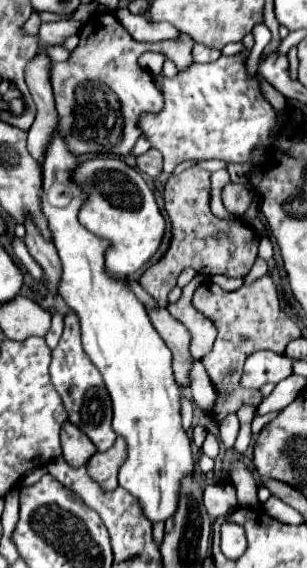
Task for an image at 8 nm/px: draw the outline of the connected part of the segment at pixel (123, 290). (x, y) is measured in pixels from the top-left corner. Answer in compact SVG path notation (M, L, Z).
M55 129L43 159L41 211L45 213L61 259L57 293L79 317L83 349L103 375L111 395L113 429L127 439L129 457L119 469L119 485L141 501L149 521L165 521L173 517L177 509L181 477L195 471L191 439L181 427L181 389L177 389L177 383L173 381L171 351L155 331L145 305L141 305L123 277L113 279L105 273L105 251L111 247L109 241L89 233L77 219L77 213L87 199L79 183L71 179L77 165L77 155L67 149L59 129Z

